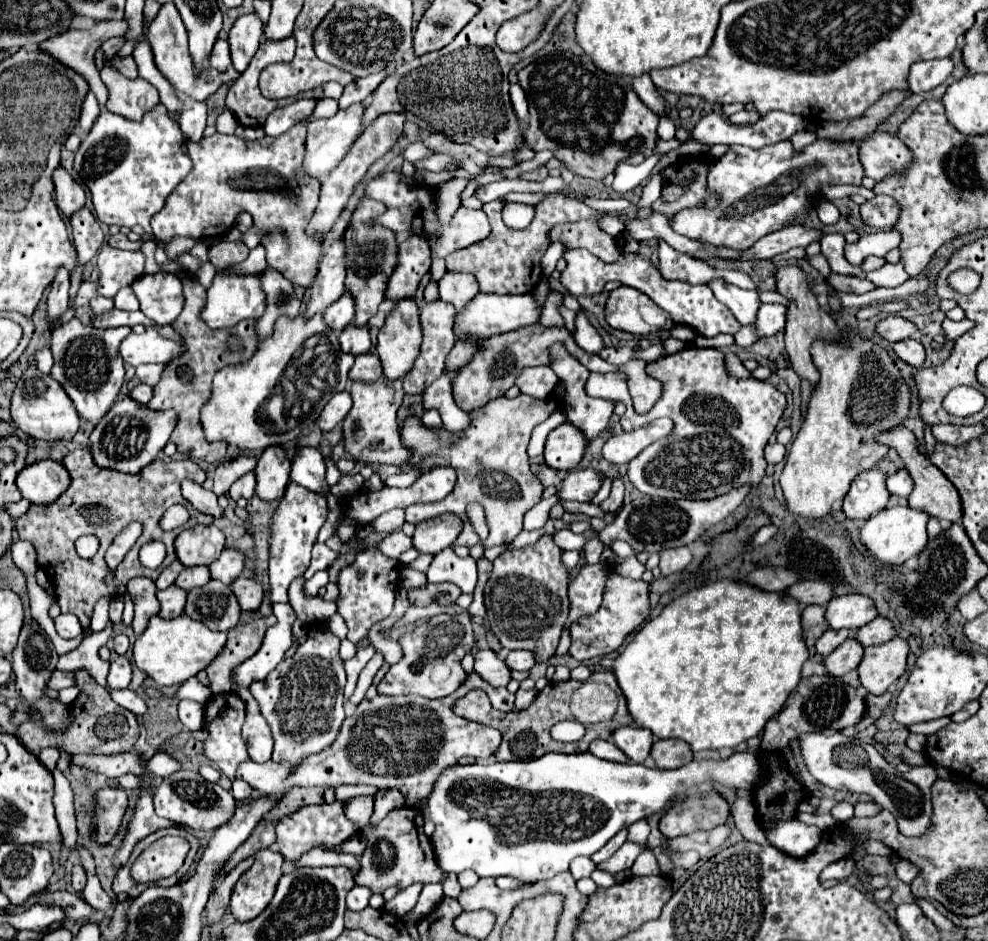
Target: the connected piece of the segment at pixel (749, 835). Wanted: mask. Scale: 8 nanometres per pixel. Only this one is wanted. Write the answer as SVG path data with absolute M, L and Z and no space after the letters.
M736 791L736 801L732 805L732 817L734 817L736 829L744 835L744 839L770 845L764 831L760 829L760 823L756 821L756 809L754 809L754 799L750 791Z

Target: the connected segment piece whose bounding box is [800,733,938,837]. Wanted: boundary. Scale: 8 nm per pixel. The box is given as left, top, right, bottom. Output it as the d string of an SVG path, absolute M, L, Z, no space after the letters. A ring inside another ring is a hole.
M806 733L800 739L800 753L812 777L832 789L844 789L852 793L870 795L880 807L888 809L898 823L898 831L904 837L922 837L932 831L932 805L930 805L930 787L938 779L938 773L932 765L912 767L908 773L900 773L890 765L872 745L868 745L868 753L858 743L858 739L850 739L842 733L824 735L824 733ZM836 751L836 765L834 765Z

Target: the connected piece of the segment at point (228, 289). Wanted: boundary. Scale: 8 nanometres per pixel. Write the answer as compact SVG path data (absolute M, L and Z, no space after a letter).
M218 271L212 285L208 287L208 301L200 317L210 329L228 329L244 319L260 319L266 311L266 293L258 275L240 275L232 271Z

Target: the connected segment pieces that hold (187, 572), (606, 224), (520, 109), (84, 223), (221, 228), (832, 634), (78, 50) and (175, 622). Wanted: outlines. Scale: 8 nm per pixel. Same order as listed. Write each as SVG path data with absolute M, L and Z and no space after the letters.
M200 565L200 567L188 567L184 569L178 579L176 579L176 585L182 587L184 591L190 591L192 587L198 587L198 585L206 585L210 581L210 569Z
M602 217L598 221L598 227L604 229L608 235L614 235L614 237L618 237L618 233L622 233L622 221L616 217Z
M514 83L510 87L510 97L512 97L512 105L516 109L516 115L520 117L520 125L522 129L528 129L528 119L530 119L530 113L528 113L528 101L526 101L526 95L524 95L524 89Z
M88 207L72 213L70 225L72 225L72 237L74 237L78 261L76 261L76 267L72 269L72 273L70 273L70 277L74 281L72 287L70 287L70 305L68 305L66 313L60 319L56 319L58 323L54 321L54 325L50 325L52 329L60 327L62 323L68 323L74 317L74 299L76 299L76 293L78 293L78 287L80 287L80 281L82 281L84 265L98 253L98 249L102 247L102 241L104 241L100 223L94 219L94 215L90 213Z
M320 99L308 119L300 121L276 139L262 137L256 141L244 141L234 135L214 133L198 143L188 141L186 147L192 159L192 171L184 181L180 181L180 185L176 185L166 205L152 217L154 237L162 243L174 235L218 239L226 235L234 227L236 217L246 211L262 231L268 267L282 273L294 285L308 287L316 277L324 237L320 233L306 233L320 199L320 181L302 171L306 127L310 121L332 117L336 111L336 99Z
M828 629L818 641L816 641L816 651L822 655L822 657L828 657L840 643L844 643L848 637L852 637L854 631L850 629L840 629L840 631L834 631L834 629Z
M102 21L102 23L96 23L96 25L90 27L90 29L68 29L68 31L64 31L64 33L60 33L60 35L56 35L56 37L40 43L38 47L40 47L44 53L48 53L50 57L54 57L56 61L60 61L64 67L74 69L76 73L80 73L80 75L90 83L90 89L94 91L100 107L104 107L104 103L106 103L106 99L108 99L108 89L104 87L104 83L100 81L98 71L96 71L94 51L96 51L106 39L110 39L110 37L114 37L114 35L124 35L124 29L126 29L124 21Z
M180 615L174 619L152 617L146 631L134 643L134 663L148 677L152 677L160 687L182 685L196 673L204 671L226 647L226 633L210 631L202 621L190 619L188 615Z

